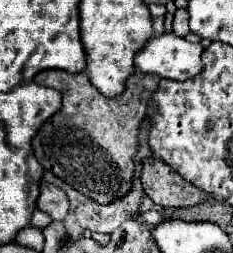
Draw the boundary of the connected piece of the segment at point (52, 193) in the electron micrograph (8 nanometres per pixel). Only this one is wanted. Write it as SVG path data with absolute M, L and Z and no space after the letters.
M41 182L41 194L37 200L37 208L47 212L53 220L63 220L69 212L69 200L61 188L49 182Z

